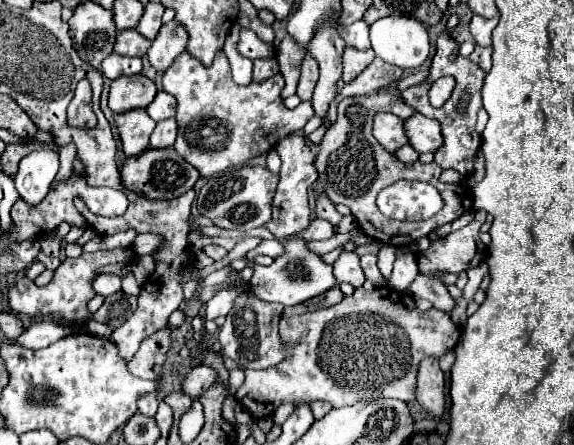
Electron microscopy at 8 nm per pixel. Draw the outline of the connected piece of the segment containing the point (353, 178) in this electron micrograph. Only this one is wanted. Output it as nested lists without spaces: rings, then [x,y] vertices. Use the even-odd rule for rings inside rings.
[[[387,90],[367,94],[367,96],[343,98],[339,104],[337,122],[325,132],[325,136],[319,144],[319,152],[315,158],[315,168],[319,174],[317,184],[323,188],[323,192],[329,196],[329,200],[333,204],[343,204],[351,210],[357,224],[363,228],[363,232],[369,238],[379,240],[381,244],[387,244],[387,246],[409,246],[409,244],[417,242],[419,238],[429,236],[435,228],[457,220],[463,212],[467,212],[473,206],[473,196],[471,196],[469,188],[463,188],[463,198],[461,198],[455,184],[447,184],[447,186],[441,184],[439,182],[441,168],[435,162],[431,162],[431,164],[423,164],[423,162],[403,164],[397,156],[389,154],[385,148],[381,148],[381,144],[371,134],[373,116],[377,112],[391,112],[391,114],[399,116],[401,120],[407,120],[415,110],[409,108],[399,96],[395,96]],[[403,178],[405,180],[423,180],[423,182],[429,182],[435,188],[439,188],[439,192],[445,200],[443,210],[425,222],[397,222],[397,220],[389,220],[389,218],[381,216],[379,208],[375,206],[377,194],[385,186],[389,186],[397,180],[403,180]]]

